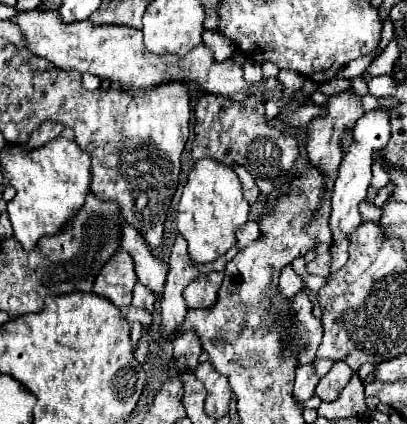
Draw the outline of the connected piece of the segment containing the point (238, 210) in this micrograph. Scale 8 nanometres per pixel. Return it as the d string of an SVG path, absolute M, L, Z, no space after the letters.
M200 160L188 174L180 204L178 204L178 232L188 242L188 254L194 264L206 264L226 254L236 244L236 230L248 222L250 204L242 196L236 172L216 160Z

